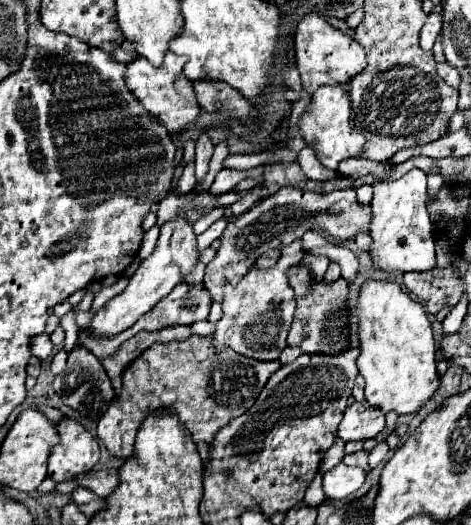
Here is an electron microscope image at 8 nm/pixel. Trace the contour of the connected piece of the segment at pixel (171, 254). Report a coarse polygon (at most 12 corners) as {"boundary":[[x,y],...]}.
{"boundary":[[184,218],[90,322],[96,336],[130,328],[198,264]]}

